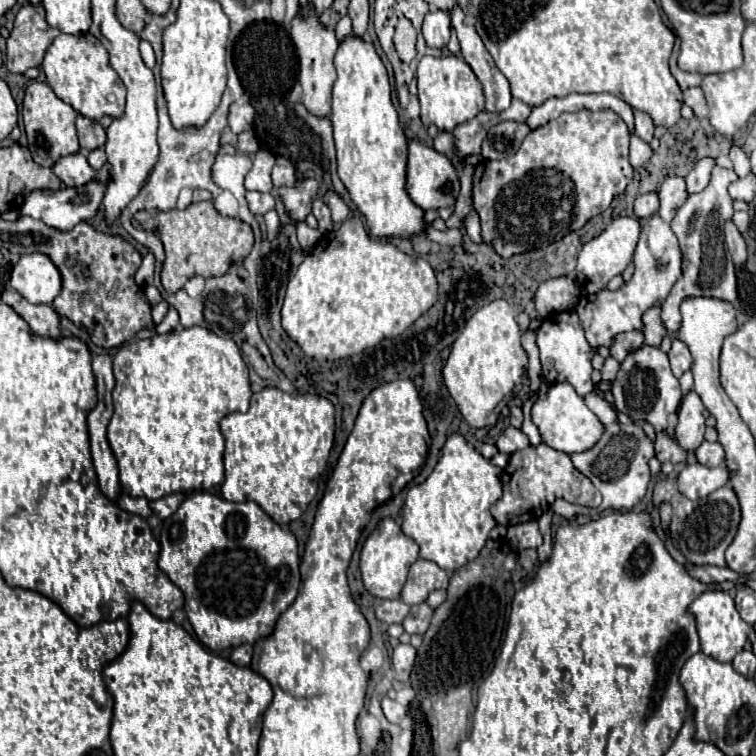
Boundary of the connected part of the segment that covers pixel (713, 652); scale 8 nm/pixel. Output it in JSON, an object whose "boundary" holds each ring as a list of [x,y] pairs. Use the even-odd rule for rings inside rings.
{"boundary":[[[711,589],[705,591],[703,595],[699,595],[691,605],[689,605],[689,613],[695,617],[697,621],[697,633],[701,637],[701,651],[721,663],[731,663],[733,657],[743,649],[745,641],[748,640],[747,635],[753,629],[749,623],[745,623],[735,605],[733,605],[733,597],[725,591],[719,589]]]}

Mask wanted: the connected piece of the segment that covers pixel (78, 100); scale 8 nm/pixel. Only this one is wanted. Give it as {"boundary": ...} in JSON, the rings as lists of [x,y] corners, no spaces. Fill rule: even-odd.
{"boundary":[[[61,33],[47,49],[41,69],[45,71],[47,83],[55,91],[55,95],[69,103],[79,115],[99,121],[103,115],[117,119],[121,117],[121,113],[125,113],[125,85],[109,65],[109,53],[105,53],[101,41],[97,41],[97,37],[93,37],[91,33]]]}

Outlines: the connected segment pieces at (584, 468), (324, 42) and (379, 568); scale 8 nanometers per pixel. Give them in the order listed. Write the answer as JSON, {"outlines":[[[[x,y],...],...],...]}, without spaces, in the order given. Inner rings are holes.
{"outlines":[[[[589,393],[585,397],[585,403],[587,407],[601,419],[601,423],[607,427],[601,441],[585,451],[585,453],[575,453],[571,455],[571,461],[573,465],[583,473],[587,475],[593,485],[597,485],[599,493],[603,495],[603,503],[597,507],[597,509],[589,509],[589,507],[581,507],[581,505],[571,505],[569,501],[563,501],[563,499],[557,499],[553,505],[551,505],[551,511],[555,515],[561,515],[565,519],[573,519],[577,515],[599,515],[601,511],[605,509],[625,509],[625,511],[631,511],[645,495],[647,491],[647,485],[649,485],[649,479],[651,479],[651,473],[649,473],[649,467],[647,467],[647,461],[649,457],[653,455],[653,445],[651,441],[645,437],[643,429],[639,425],[621,425],[615,421],[617,413],[609,407],[609,403],[601,397],[597,397],[595,393]],[[603,475],[617,475],[615,479],[603,479]]],[[[311,13],[307,19],[301,19],[301,15],[295,17],[291,27],[291,37],[299,53],[299,83],[303,87],[303,105],[313,113],[315,117],[329,117],[331,115],[331,89],[335,81],[335,69],[333,69],[333,57],[337,53],[339,41],[333,31],[327,31],[319,25],[319,19]]],[[[383,519],[361,549],[359,569],[365,589],[379,599],[399,599],[401,589],[407,581],[409,567],[413,565],[413,561],[417,561],[417,557],[419,557],[419,545],[411,537],[407,537],[393,519]]]]}

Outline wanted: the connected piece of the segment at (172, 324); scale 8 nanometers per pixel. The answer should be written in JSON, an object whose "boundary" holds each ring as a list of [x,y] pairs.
{"boundary":[[[171,309],[169,313],[167,313],[167,317],[159,323],[159,325],[155,325],[155,333],[169,333],[171,329],[175,329],[179,325],[179,319],[177,319],[177,313]]]}

